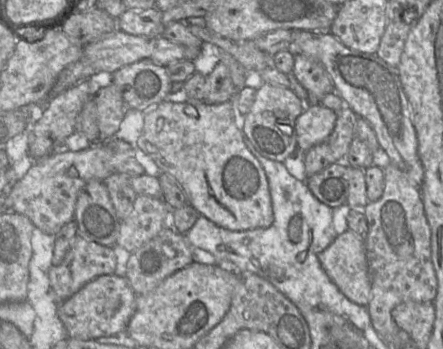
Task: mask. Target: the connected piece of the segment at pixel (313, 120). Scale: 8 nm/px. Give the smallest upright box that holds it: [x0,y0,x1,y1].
[296,104,337,152]

